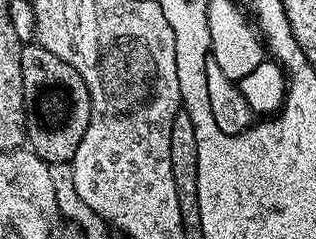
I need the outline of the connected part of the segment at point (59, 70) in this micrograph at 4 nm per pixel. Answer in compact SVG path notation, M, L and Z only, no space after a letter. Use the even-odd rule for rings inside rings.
M27 44L20 52L21 84L24 96L24 124L26 145L43 162L68 162L89 128L91 101L89 88L81 80L81 72L73 64L65 64L61 56L53 56L49 48L38 44Z

